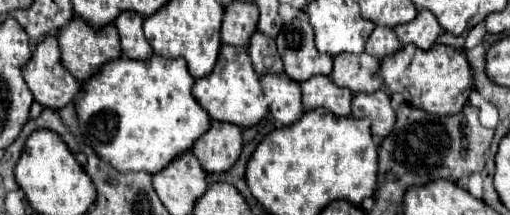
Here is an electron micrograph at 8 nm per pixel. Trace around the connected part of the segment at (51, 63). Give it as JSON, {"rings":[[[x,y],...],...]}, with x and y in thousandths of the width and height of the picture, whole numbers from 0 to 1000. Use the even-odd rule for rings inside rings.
{"rings":[[[98,172],[67,219],[63,274],[47,302],[43,340],[67,470],[106,516],[129,498],[157,414],[157,386],[118,293],[110,172]]]}

